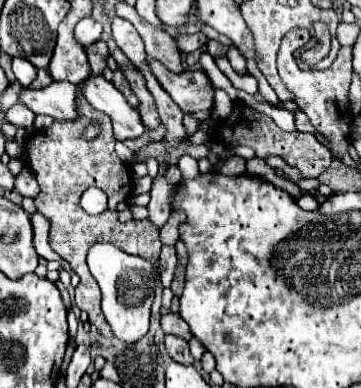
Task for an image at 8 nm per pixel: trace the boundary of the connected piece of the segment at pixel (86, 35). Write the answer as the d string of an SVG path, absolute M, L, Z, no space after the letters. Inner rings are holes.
M87 17L87 19L83 19L83 21L79 21L75 25L73 35L75 35L75 41L81 47L87 47L87 45L91 45L91 43L95 43L95 41L101 39L101 23L97 23L95 19Z

